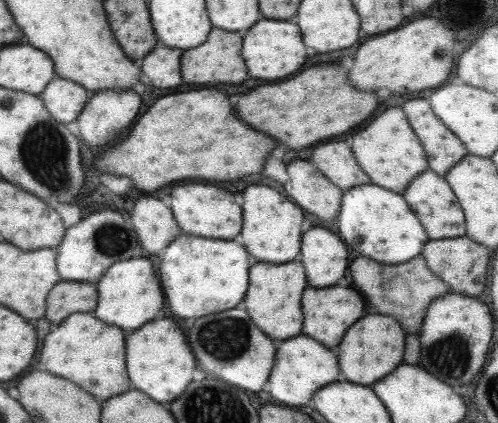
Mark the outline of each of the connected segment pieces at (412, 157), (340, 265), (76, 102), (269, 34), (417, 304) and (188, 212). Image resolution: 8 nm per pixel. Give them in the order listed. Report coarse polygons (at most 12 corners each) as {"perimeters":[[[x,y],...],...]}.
{"perimeters":[[[401,108],[351,134],[373,184],[403,194],[427,170]],[[313,226],[301,236],[309,286],[337,284],[347,270],[347,246]],[[53,77],[38,97],[59,122],[76,120],[90,93]],[[259,20],[243,36],[253,78],[285,78],[307,60],[297,24]],[[421,256],[395,266],[355,258],[365,314],[417,332],[447,286]],[[173,188],[171,212],[185,234],[231,240],[243,216],[231,192]]]}

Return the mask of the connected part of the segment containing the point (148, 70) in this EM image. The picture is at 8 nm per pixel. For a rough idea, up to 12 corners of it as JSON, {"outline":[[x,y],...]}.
{"outline":[[157,41],[141,62],[157,88],[181,84],[179,48]]}

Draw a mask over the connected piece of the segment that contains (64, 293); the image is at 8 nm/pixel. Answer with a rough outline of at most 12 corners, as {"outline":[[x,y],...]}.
{"outline":[[60,280],[47,294],[45,318],[61,324],[91,312],[93,284]]}

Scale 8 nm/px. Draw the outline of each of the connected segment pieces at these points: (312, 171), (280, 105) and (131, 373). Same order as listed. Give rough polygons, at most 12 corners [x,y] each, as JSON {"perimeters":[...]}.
{"perimeters":[[[303,160],[287,164],[287,196],[331,220],[342,190]],[[345,68],[253,88],[239,118],[293,150],[349,132],[379,98]],[[169,318],[125,338],[135,390],[175,400],[195,356]]]}

